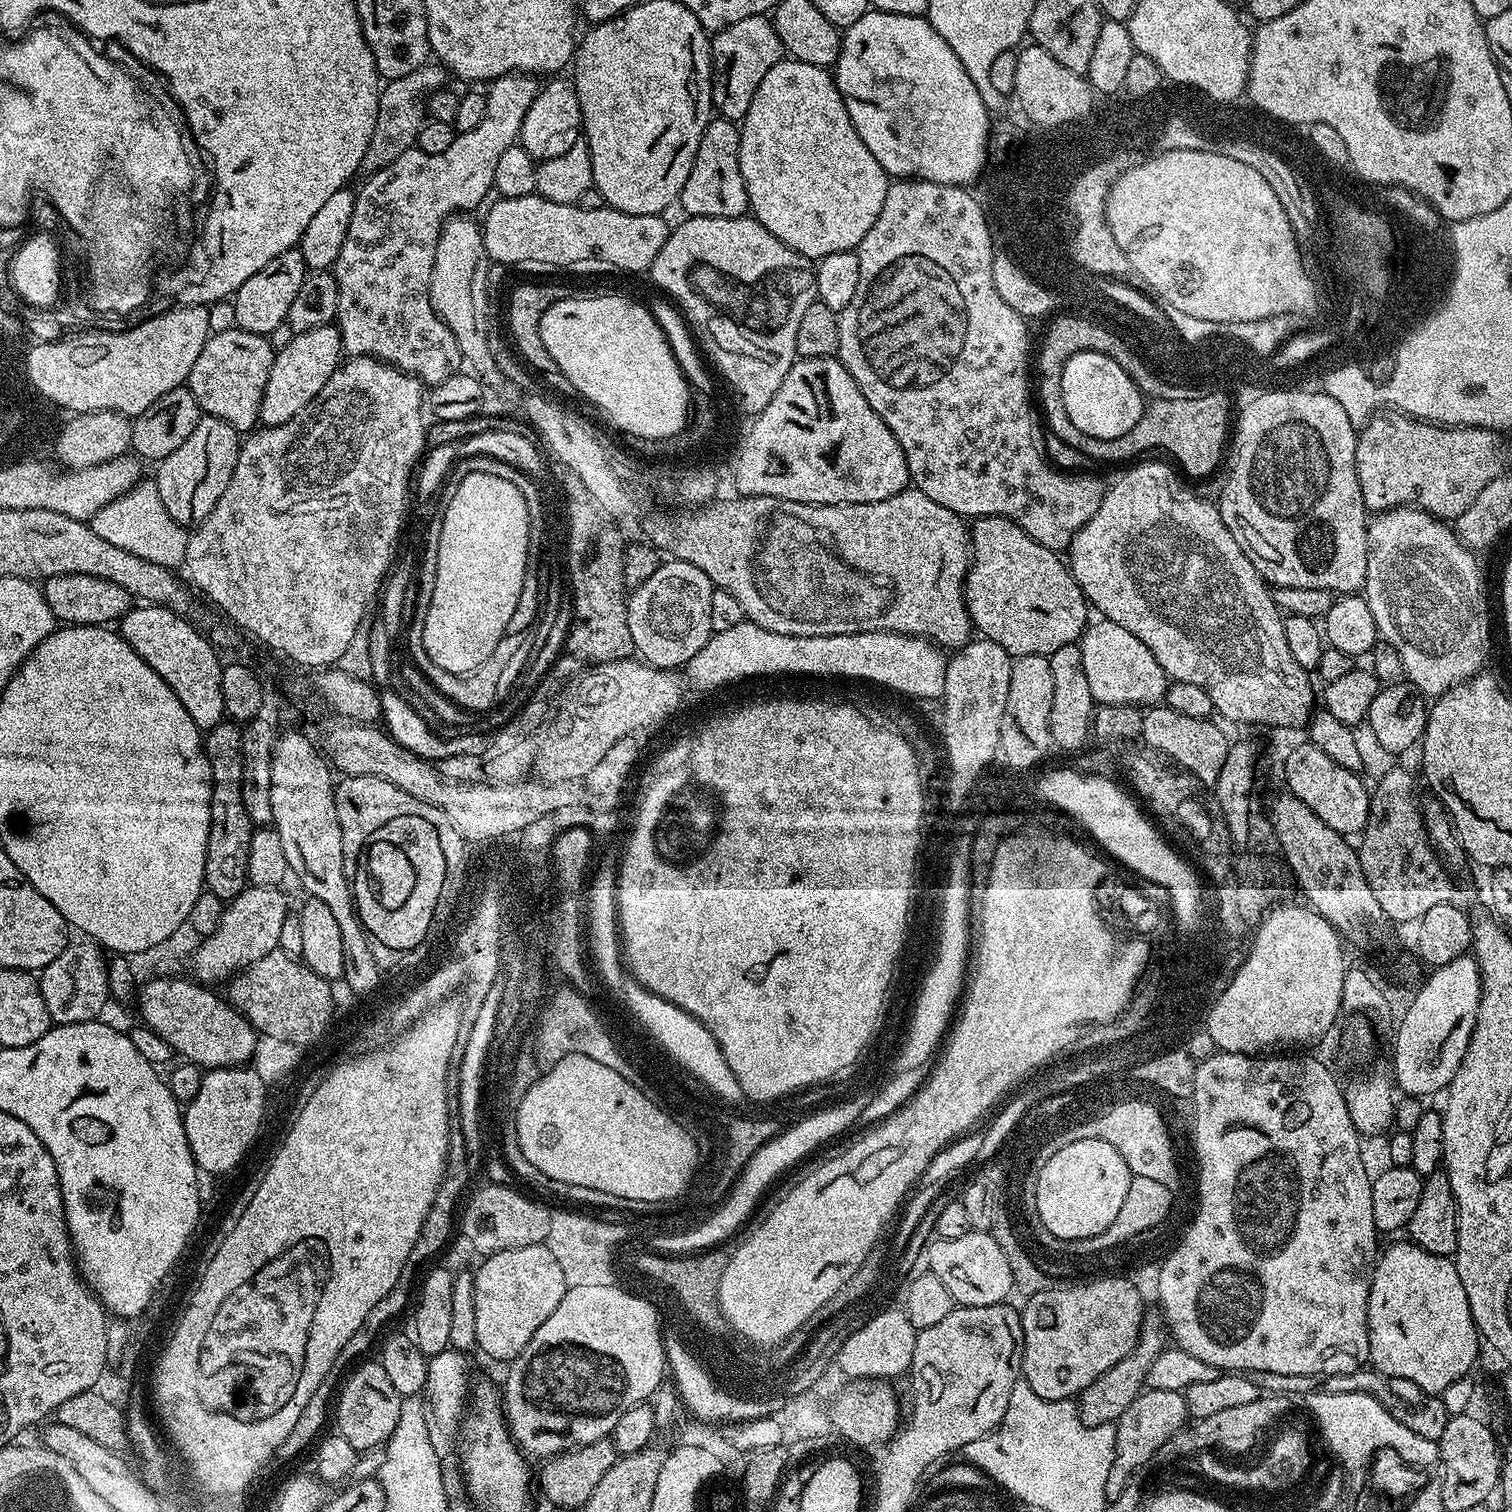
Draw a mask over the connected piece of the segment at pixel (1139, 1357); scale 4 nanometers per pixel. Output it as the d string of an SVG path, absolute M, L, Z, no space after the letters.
M1155 1314L1145 1315L1144 1324L1140 1327L1140 1341L1122 1358L1122 1362L1114 1362L1106 1374L1094 1378L1090 1386L1086 1386L1080 1391L1078 1397L1078 1407L1080 1409L1080 1420L1086 1425L1093 1428L1103 1424L1115 1424L1122 1414L1126 1414L1126 1406L1134 1402L1140 1393L1145 1391L1147 1372L1154 1360L1166 1349L1170 1336L1166 1331L1166 1321L1163 1315Z

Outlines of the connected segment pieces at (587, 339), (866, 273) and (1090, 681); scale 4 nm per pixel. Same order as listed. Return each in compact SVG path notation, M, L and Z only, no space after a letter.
M576 296L559 300L540 323L542 346L550 350L556 372L564 375L590 403L604 411L604 416L629 437L665 440L685 431L690 420L690 391L683 370L679 368L666 334L659 328L648 306L624 296Z
M896 178L896 179L893 179L893 180L892 180L892 181L891 181L891 183L889 183L889 186L888 186L888 189L887 189L887 190L886 190L886 202L882 202L882 214L878 214L878 222L874 222L874 226L870 226L870 230L866 230L866 234L865 234L865 235L864 235L864 237L863 237L863 238L862 238L862 242L861 242L861 243L860 243L860 246L859 246L859 248L857 248L857 249L855 249L855 251L856 251L856 253L857 253L857 254L858 254L858 290L854 290L854 298L850 298L850 306L846 306L846 307L845 307L845 308L843 308L843 310L842 310L842 311L840 311L840 312L839 312L839 313L838 313L838 319L839 319L839 321L840 321L840 329L839 329L839 330L838 330L838 342L839 342L839 343L840 343L840 350L839 350L839 353L838 353L838 359L840 359L840 360L841 360L841 362L842 362L842 363L843 363L843 364L844 364L844 365L845 365L845 366L846 366L846 370L847 370L847 371L848 371L848 372L849 372L849 373L850 373L850 375L851 375L851 376L852 376L852 377L853 377L853 378L854 378L854 382L858 382L858 390L862 390L862 394L863 394L863 395L864 395L864 397L865 397L865 398L866 398L866 402L870 402L870 406L871 406L871 407L872 407L872 409L873 409L873 410L874 410L874 414L878 414L878 418L882 418L882 422L886 422L886 426L887 426L887 427L888 427L888 429L889 429L889 430L890 430L890 434L894 434L894 438L898 438L898 446L902 446L902 454L906 454L906 466L907 466L907 467L908 467L908 478L909 478L909 481L911 481L911 483L912 483L912 484L913 484L913 485L914 485L914 487L915 487L915 488L917 488L917 489L918 489L918 490L922 490L922 494L926 494L926 498L930 498L930 499L931 499L931 500L932 500L932 501L933 501L933 502L938 502L938 506L946 506L946 510L954 510L954 514L958 514L958 515L959 515L959 516L960 516L960 517L961 517L961 518L969 518L969 517L968 517L968 516L972 516L972 517L971 517L971 518L979 518L979 517L981 517L981 516L1001 516L1001 517L1002 517L1002 518L1010 518L1010 519L1011 519L1011 520L1013 520L1013 521L1014 521L1014 522L1015 522L1015 523L1016 523L1016 524L1017 524L1017 525L1018 525L1018 526L1022 526L1022 530L1026 530L1026 534L1030 534L1030 538L1034 538L1034 542L1042 542L1042 546L1046 546L1046 547L1047 547L1047 548L1048 548L1048 549L1050 549L1050 550L1051 550L1051 552L1054 552L1054 553L1057 553L1057 554L1060 554L1060 553L1063 553L1063 552L1064 552L1064 551L1065 551L1065 549L1067 549L1067 547L1068 547L1068 545L1069 545L1069 544L1071 544L1071 543L1072 543L1072 539L1073 539L1073 538L1074 538L1074 537L1075 537L1075 536L1076 536L1076 535L1077 535L1077 534L1078 534L1078 530L1082 530L1082 526L1086 526L1086 522L1090 522L1090 518L1094 518L1094 514L1098 514L1098 506L1102 506L1102 498L1103 498L1103 497L1104 497L1104 494L1105 494L1105 491L1106 491L1106 484L1103 484L1103 482L1102 482L1102 481L1100 481L1100 480L1099 480L1099 478L1098 478L1098 477L1096 477L1096 476L1084 476L1084 475L1088 475L1088 474L1069 474L1069 473L1067 473L1067 472L1062 472L1062 471L1060 471L1060 469L1059 469L1059 468L1057 468L1057 467L1055 467L1055 466L1053 466L1053 465L1052 465L1052 464L1051 464L1051 463L1050 463L1050 461L1049 461L1049 459L1048 459L1048 457L1047 457L1047 455L1045 455L1045 453L1044 453L1044 452L1043 452L1043 451L1042 451L1042 448L1041 448L1041 445L1040 445L1040 444L1039 444L1039 443L1037 443L1037 441L1036 441L1036 444L1035 444L1035 442L1034 442L1034 441L1032 441L1032 402L1033 402L1033 406L1034 406L1034 400L1033 400L1033 397L1032 397L1032 396L1031 396L1031 398L1032 398L1032 400L1031 400L1031 398L1030 398L1030 397L1028 397L1028 328L1027 328L1027 326L1026 326L1026 325L1024 325L1024 324L1027 324L1027 323L1026 323L1026 320L1025 320L1025 317L1023 317L1023 316L1020 316L1020 315L1018 315L1018 314L1017 314L1017 313L1016 313L1016 312L1015 312L1015 311L1014 311L1014 310L1010 310L1010 306L1006 306L1006 302L1002 302L1002 298L1001 298L1001 297L1000 297L1000 295L998 295L998 290L994 290L994 270L993 270L993 269L992 269L992 267L993 267L993 266L994 266L994 258L995 258L995 250L994 250L994 247L993 247L993 244L992 244L992 242L991 242L991 230L990 230L990 228L989 228L989 217L988 217L988 216L987 216L987 215L986 215L986 212L985 212L985 209L984 209L984 208L983 208L983 207L982 207L982 209L980 209L980 204L979 204L979 202L978 202L978 201L976 201L976 200L975 200L975 198L974 198L974 197L972 197L972 196L971 196L971 194L970 194L970 193L968 193L968 192L971 192L971 191L969 191L969 189L968 189L968 188L967 188L967 187L964 187L964 186L961 186L961 185L959 185L959 184L939 184L939 183L938 183L938 182L930 182L930 181L929 181L929 180L914 180L914 179L911 179L911 178Z
M1100 618L1089 623L1078 643L1082 650L1082 667L1086 669L1086 682L1093 701L1100 706L1156 706L1163 701L1169 679L1158 666L1158 658L1138 642L1130 630L1118 622Z

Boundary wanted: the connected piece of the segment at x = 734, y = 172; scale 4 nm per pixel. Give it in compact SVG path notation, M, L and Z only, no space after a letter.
M723 118L709 119L706 130L702 134L702 142L698 146L698 154L694 166L690 170L690 178L686 178L686 186L680 191L679 207L684 207L685 217L701 216L702 218L738 218L749 211L746 182L740 169L740 129L737 121Z

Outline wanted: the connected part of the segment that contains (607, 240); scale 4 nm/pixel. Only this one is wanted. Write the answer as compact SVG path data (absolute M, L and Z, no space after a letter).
M535 194L506 196L497 201L482 219L484 249L489 261L507 266L533 264L536 268L565 268L568 272L588 272L591 268L596 272L608 272L611 268L617 268L620 272L647 273L654 258L658 258L658 250L666 246L670 231L670 224L664 221L663 215L626 214L607 206L598 210L586 210L579 203L550 202Z

